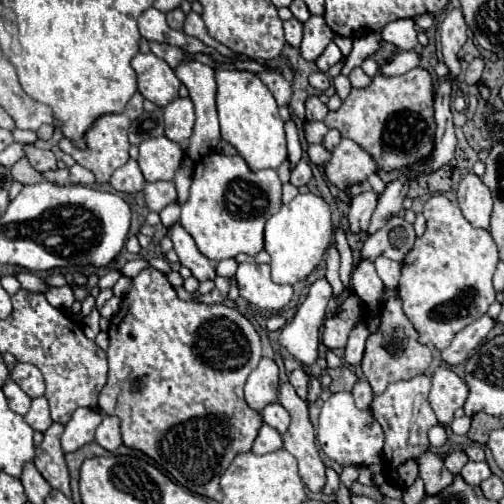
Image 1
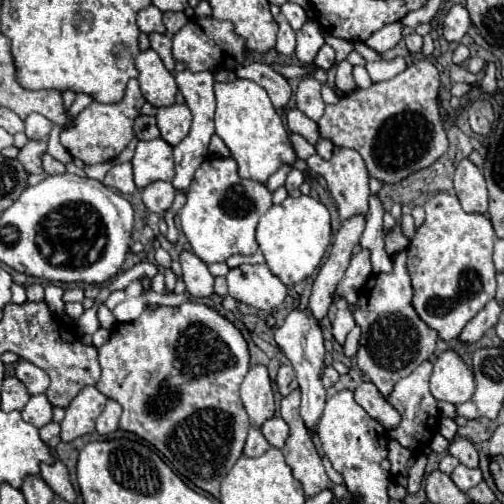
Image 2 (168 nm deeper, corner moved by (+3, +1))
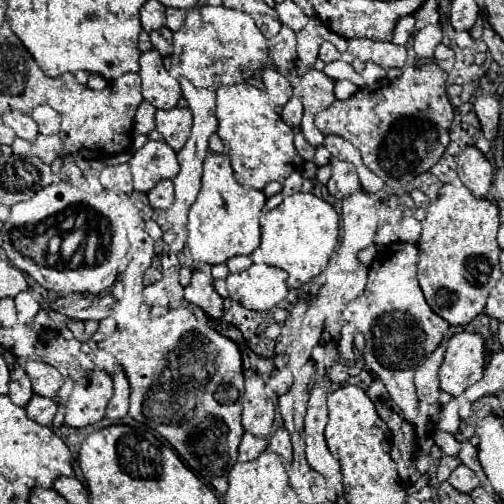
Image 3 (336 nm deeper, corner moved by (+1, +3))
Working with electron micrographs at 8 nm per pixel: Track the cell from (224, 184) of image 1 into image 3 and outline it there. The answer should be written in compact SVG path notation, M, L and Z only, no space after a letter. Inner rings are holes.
M210 152L204 160L202 188L188 212L188 248L196 260L208 264L226 262L234 254L252 254L260 242L260 216L266 204L266 194L258 188L238 182L230 156Z

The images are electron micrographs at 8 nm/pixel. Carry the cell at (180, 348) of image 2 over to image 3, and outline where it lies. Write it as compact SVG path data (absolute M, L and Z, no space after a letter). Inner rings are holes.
M170 308L162 316L150 320L148 334L136 338L136 334L126 330L116 330L104 338L100 348L94 350L94 364L106 374L120 372L130 384L130 408L128 414L136 422L154 428L166 442L174 448L180 460L190 468L204 484L216 488L220 494L226 492L226 478L230 468L238 462L238 446L244 434L242 424L242 392L244 392L244 364L238 344L222 336L216 328L200 322L196 314L186 308ZM208 358L214 372L208 370Z

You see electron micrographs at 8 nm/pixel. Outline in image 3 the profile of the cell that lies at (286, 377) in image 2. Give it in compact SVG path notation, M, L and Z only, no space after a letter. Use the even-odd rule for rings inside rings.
M282 366L280 370L276 370L270 378L268 378L268 388L272 388L276 394L284 394L292 388L294 384L294 374L290 366Z

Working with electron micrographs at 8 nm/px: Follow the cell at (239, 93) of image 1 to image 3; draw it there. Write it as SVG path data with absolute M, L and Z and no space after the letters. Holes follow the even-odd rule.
M246 82L224 84L216 88L216 118L218 136L222 138L226 152L232 160L236 178L252 188L264 188L270 180L284 180L300 164L300 156L294 148L294 130L282 120L282 116L270 106L264 90Z

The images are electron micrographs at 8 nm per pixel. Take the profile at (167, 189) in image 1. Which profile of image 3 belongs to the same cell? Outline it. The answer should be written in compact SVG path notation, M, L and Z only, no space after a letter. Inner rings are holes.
M160 180L152 190L148 190L148 202L152 208L168 208L174 200L174 188L170 180Z

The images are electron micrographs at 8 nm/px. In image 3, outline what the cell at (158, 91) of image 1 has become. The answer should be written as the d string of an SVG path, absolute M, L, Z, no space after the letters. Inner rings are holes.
M156 48L142 52L140 56L140 78L144 98L156 108L174 108L182 90L178 80L164 70L162 56Z

